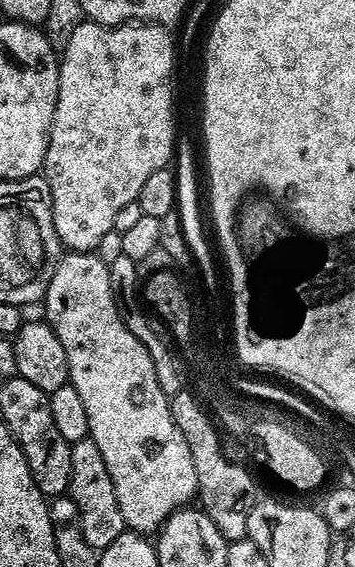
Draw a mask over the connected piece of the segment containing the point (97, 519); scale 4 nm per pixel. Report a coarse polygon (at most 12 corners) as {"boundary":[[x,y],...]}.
{"boundary":[[72,444],[67,493],[81,535],[102,551],[125,532],[105,458]]}

